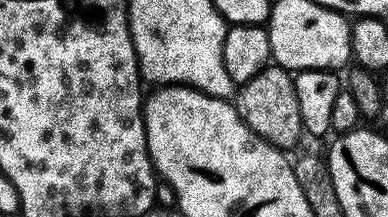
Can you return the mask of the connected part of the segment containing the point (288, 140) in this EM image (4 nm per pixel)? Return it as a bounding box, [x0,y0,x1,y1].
[234,64,303,150]

